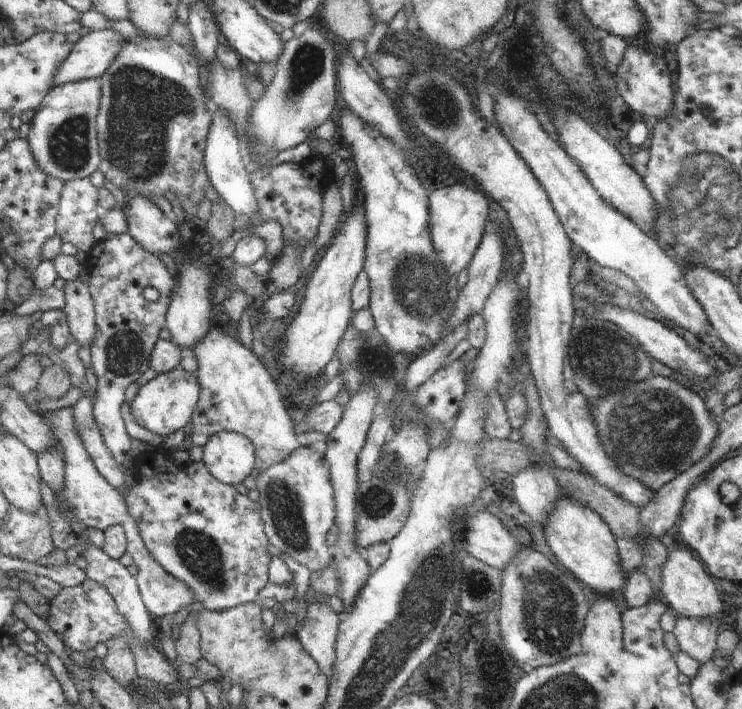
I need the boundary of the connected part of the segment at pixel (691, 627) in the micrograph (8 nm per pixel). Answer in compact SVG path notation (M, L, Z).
M682 617L676 619L673 633L681 650L702 666L712 658L714 650L717 649L716 638L722 629L722 623L712 617Z

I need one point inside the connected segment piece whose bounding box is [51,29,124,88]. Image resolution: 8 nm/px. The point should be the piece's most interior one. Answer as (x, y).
(90, 57)

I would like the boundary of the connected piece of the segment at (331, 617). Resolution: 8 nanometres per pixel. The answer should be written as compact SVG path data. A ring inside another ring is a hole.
M308 603L303 621L294 632L304 650L316 661L329 679L336 658L335 642L341 616L330 605Z

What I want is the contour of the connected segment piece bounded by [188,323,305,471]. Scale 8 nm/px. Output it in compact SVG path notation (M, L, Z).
M213 324L203 339L195 342L190 354L197 358L198 369L195 371L200 387L197 407L192 413L192 429L188 439L193 445L202 446L212 435L220 431L232 431L240 433L252 442L255 448L256 468L263 471L279 463L282 459L290 456L305 441L295 434L294 421L290 419L286 407L282 403L280 391L273 379L272 370L268 370L252 349L243 342L237 341L224 333L223 326Z

